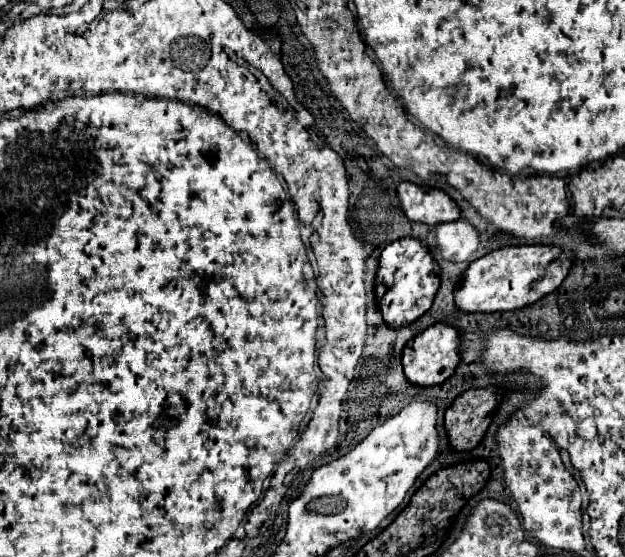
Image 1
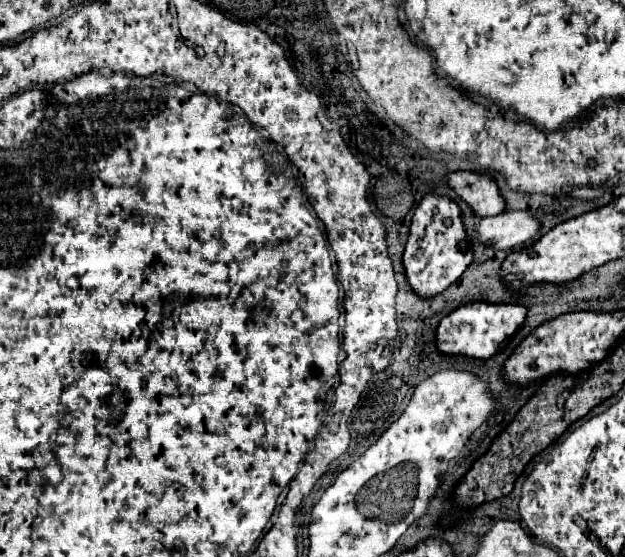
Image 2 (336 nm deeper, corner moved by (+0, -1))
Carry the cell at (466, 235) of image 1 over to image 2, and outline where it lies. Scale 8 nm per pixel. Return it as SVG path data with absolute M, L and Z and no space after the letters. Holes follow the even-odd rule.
M508 211L494 217L480 219L476 225L478 239L494 249L510 251L530 239L540 229L540 221L530 211Z

